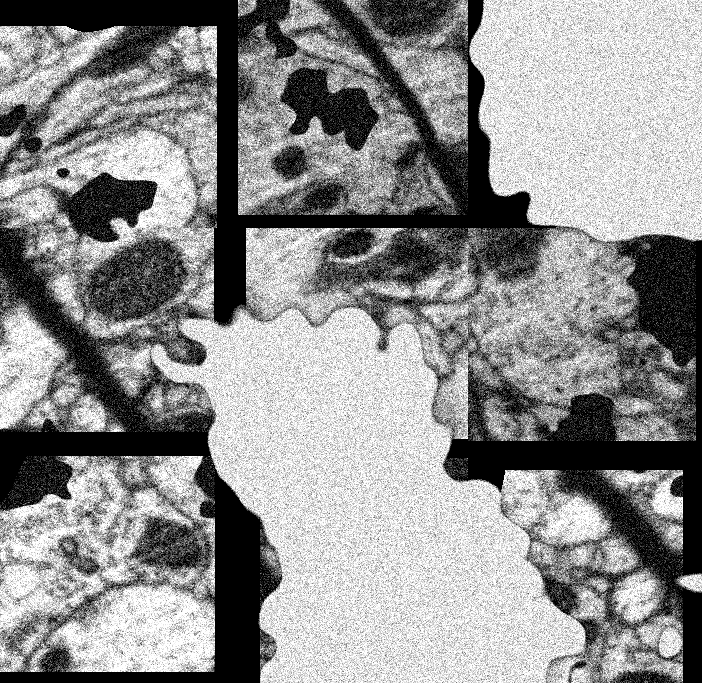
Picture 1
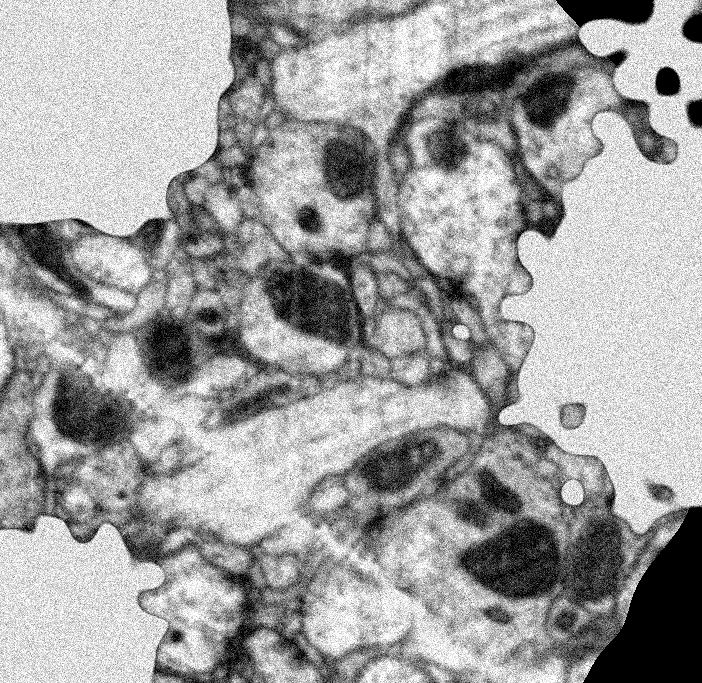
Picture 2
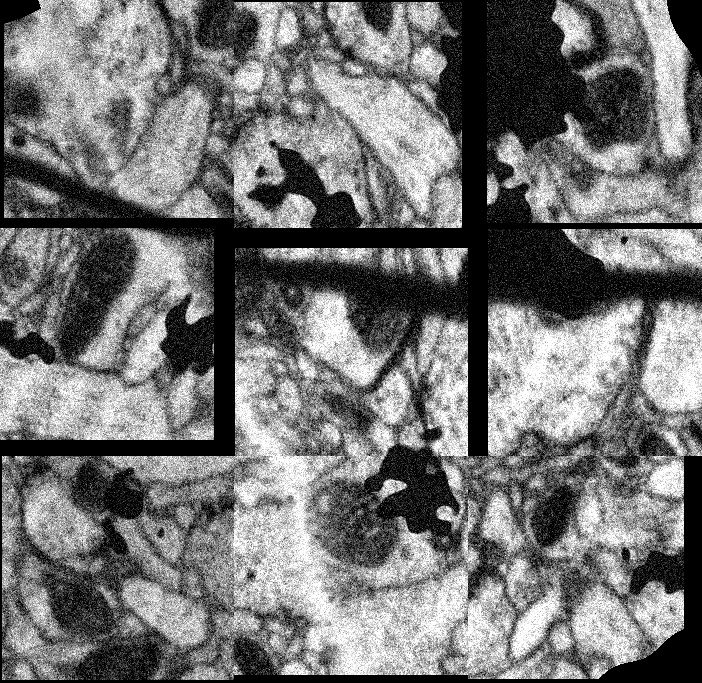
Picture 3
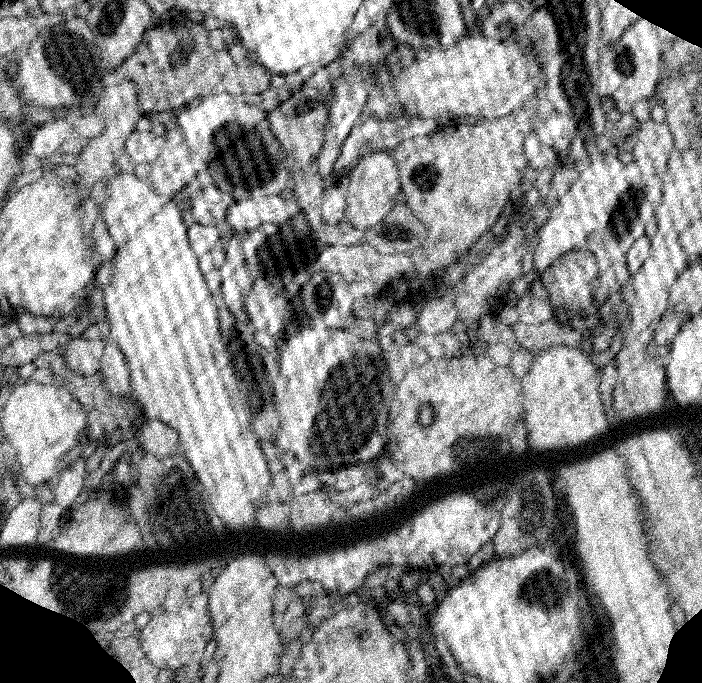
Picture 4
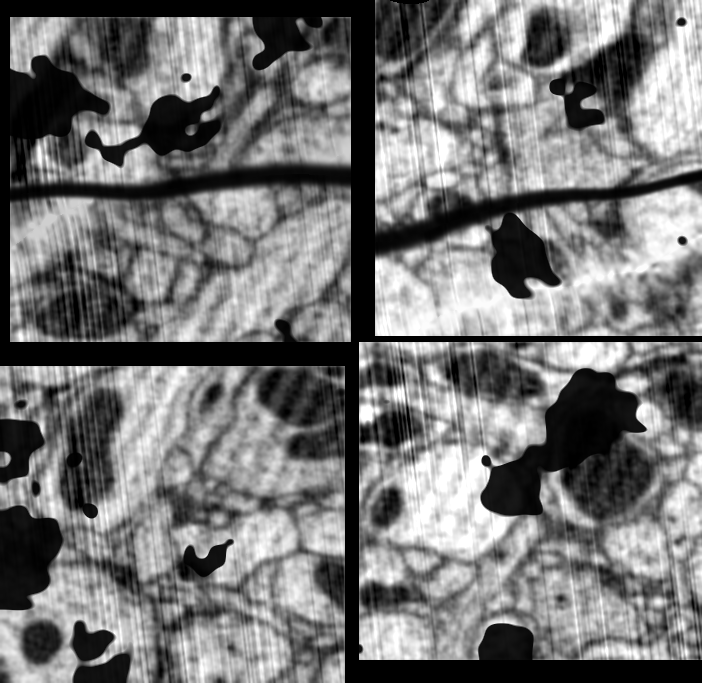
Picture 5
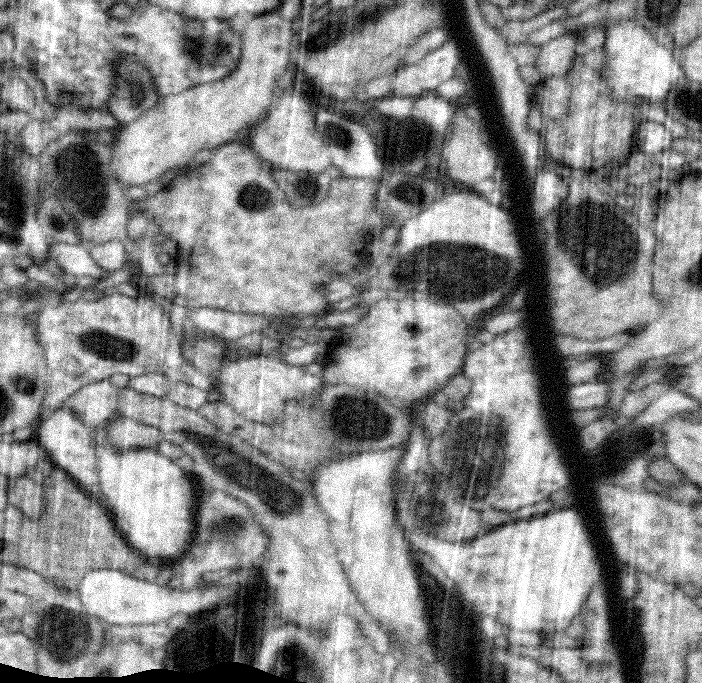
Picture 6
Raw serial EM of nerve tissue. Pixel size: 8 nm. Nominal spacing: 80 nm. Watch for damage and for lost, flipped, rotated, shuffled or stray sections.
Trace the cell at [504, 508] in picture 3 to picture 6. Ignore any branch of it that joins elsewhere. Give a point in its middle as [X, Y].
[591, 394]

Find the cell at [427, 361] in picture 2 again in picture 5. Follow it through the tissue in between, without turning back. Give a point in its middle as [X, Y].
[188, 278]

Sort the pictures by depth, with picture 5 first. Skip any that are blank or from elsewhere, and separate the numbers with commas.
5, 2, 4, 6, 1, 3

